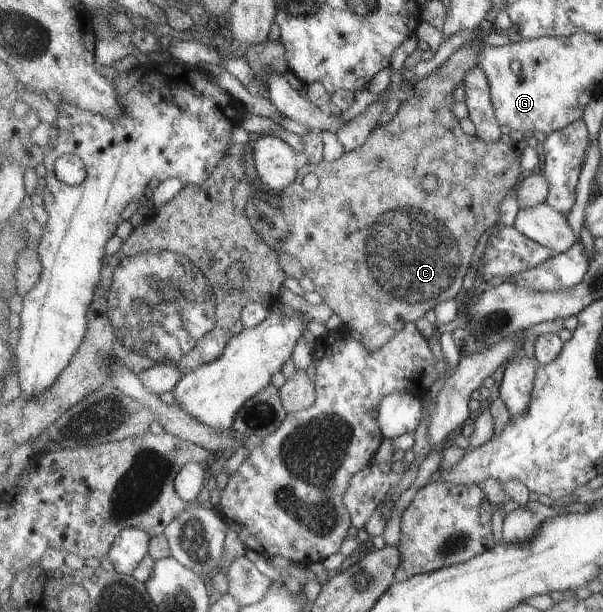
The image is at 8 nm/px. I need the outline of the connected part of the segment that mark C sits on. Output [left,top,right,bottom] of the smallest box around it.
[247,41,525,352]

